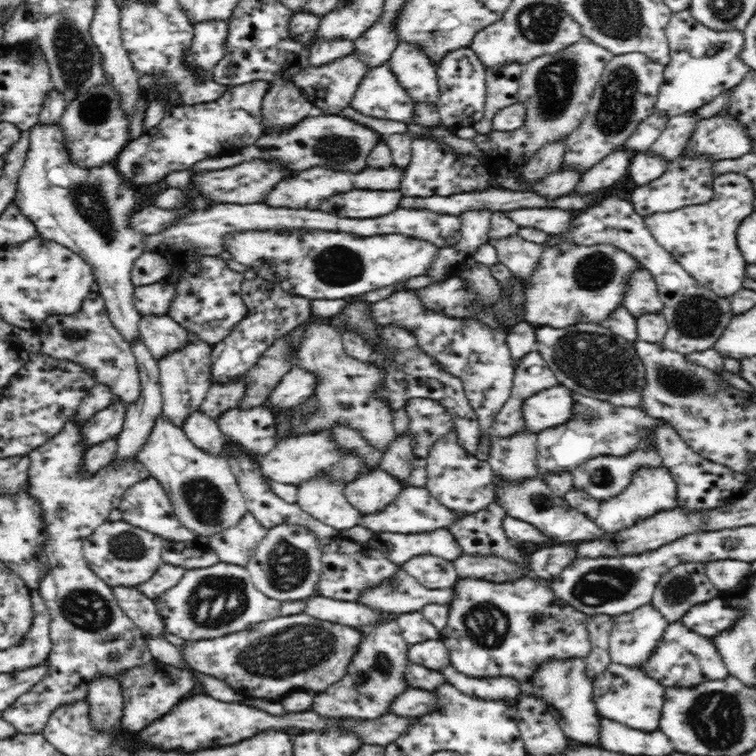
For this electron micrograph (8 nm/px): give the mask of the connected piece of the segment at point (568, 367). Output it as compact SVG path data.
M594 322L562 328L543 326L535 332L535 348L553 370L558 382L582 396L604 400L614 406L641 408L640 390L646 371L632 341Z

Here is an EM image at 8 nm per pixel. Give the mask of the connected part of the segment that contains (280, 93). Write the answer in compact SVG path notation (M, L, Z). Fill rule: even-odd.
M282 79L272 83L263 98L261 125L264 131L280 131L294 127L316 112L314 104L296 83L291 79Z

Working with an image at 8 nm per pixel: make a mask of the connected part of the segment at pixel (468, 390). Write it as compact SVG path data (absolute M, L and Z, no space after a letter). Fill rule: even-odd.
M416 290L396 291L374 302L372 311L377 326L395 324L412 331L426 354L433 355L446 371L461 379L465 395L479 418L480 438L492 437L494 418L511 395L515 377L506 331L492 330L477 318L450 318L442 310L426 307Z

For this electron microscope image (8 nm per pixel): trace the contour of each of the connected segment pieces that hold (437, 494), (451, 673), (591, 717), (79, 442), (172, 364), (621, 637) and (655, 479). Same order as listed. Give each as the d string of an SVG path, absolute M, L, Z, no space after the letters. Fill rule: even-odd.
M450 429L442 440L433 444L426 464L425 488L440 503L461 515L470 515L496 502L494 477L486 461L475 458L458 443L456 429Z
M451 664L444 666L441 672L456 690L476 698L516 700L516 696L521 694L524 688L522 680L508 678L505 675L494 676L494 678L470 678L469 675L456 670Z
M550 658L542 662L529 679L534 693L544 700L548 712L558 721L561 730L573 743L588 746L599 745L599 728L601 715L598 716L593 695L593 679L586 675L584 658Z
M73 415L70 420L68 420L67 426L64 426L62 432L55 434L46 444L35 448L29 453L30 456L30 470L28 470L28 495L36 499L40 506L42 507L42 519L46 523L46 533L48 537L45 543L41 546L39 550L39 561L41 562L41 581L40 588L38 588L35 593L37 593L46 604L47 612L50 613L50 624L49 624L49 637L51 640L51 651L48 658L49 672L45 674L45 677L37 684L34 685L28 692L22 694L18 697L8 709L2 711L2 717L4 720L8 721L18 733L24 734L37 734L43 733L43 728L50 718L50 714L62 706L63 703L68 702L80 702L80 700L85 700L88 694L88 684L92 682L92 678L98 678L98 676L111 676L114 680L119 681L119 672L122 670L130 670L132 666L142 666L143 663L152 662L155 658L152 656L150 649L148 648L148 643L146 642L147 635L142 632L141 628L136 626L136 623L120 608L116 598L113 596L112 590L94 571L88 568L88 563L83 555L83 541L86 537L91 536L96 528L99 528L103 523L108 521L111 510L118 509L120 503L122 502L122 496L124 496L126 490L130 489L130 486L137 485L138 482L147 480L152 475L150 471L146 470L146 467L142 465L138 460L125 462L119 460L118 464L112 462L110 465L103 467L96 475L90 475L89 472L82 471L82 462L85 461L86 451L90 448L88 443L84 441L84 424L80 422L78 418Z
M188 331L188 344L184 349L176 350L166 354L164 358L158 360L159 364L159 383L162 395L162 415L168 418L176 426L183 426L184 420L199 410L199 406L206 398L206 393L210 388L209 372L211 367L210 350L212 344L204 341L198 334Z
M644 604L626 614L612 616L613 629L609 636L609 654L611 662L623 664L624 666L634 666L640 669L640 664L644 664L660 640L669 622L651 604Z
M640 467L631 480L631 484L616 498L600 503L595 524L602 530L614 534L663 510L672 510L680 506L680 499L677 498L677 480L674 480L673 472L668 471L666 467Z

